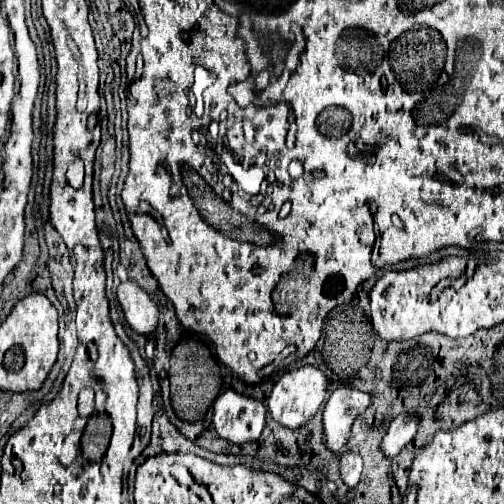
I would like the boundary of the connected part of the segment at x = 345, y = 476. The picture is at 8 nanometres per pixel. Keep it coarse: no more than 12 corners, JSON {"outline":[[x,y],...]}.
{"outline":[[343,458],[339,462],[341,480],[355,488],[363,460]]}

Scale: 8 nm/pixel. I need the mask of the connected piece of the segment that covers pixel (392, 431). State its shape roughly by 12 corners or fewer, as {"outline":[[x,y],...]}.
{"outline":[[393,418],[379,450],[397,456],[413,440],[419,420]]}

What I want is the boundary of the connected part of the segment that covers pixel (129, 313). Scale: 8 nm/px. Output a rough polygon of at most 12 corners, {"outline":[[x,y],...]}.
{"outline":[[139,284],[117,288],[125,322],[151,336],[159,322],[159,304]]}

